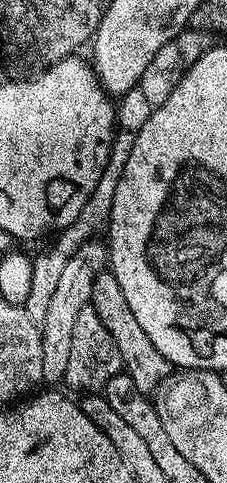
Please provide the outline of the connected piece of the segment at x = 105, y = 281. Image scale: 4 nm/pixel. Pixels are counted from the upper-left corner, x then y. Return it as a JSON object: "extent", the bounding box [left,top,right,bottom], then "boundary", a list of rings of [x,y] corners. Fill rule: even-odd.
{"extent":[89,270,171,394],"boundary":[[[112,270],[98,273],[91,288],[89,304],[99,314],[103,326],[107,326],[107,334],[111,334],[111,338],[115,338],[115,346],[119,346],[123,370],[129,375],[133,385],[142,394],[156,392],[162,380],[169,377],[171,365],[167,358],[163,358],[163,354],[159,354],[159,350],[155,350],[155,342],[151,342],[151,338],[147,338],[143,326],[139,326],[135,313],[131,311],[127,297],[123,295],[123,289],[120,288]]]}

